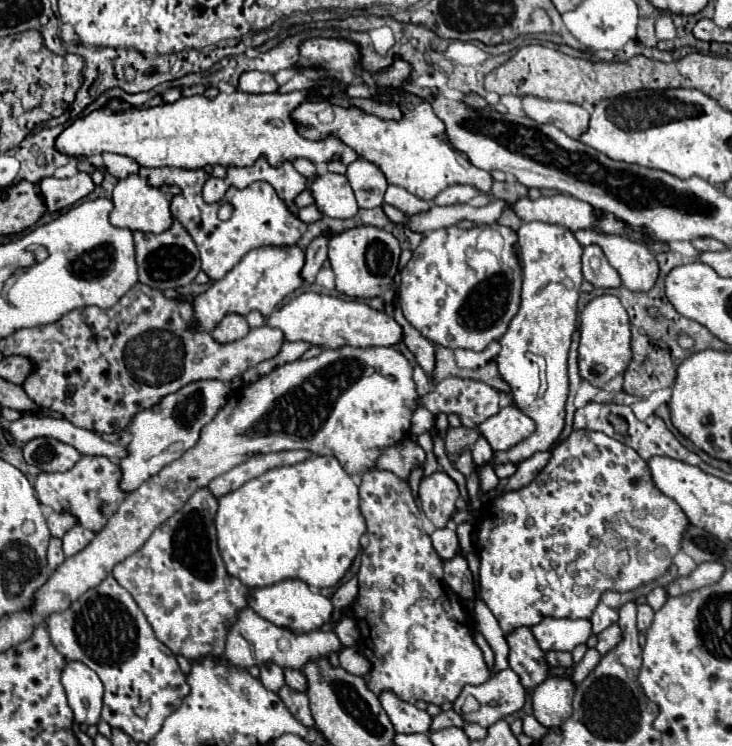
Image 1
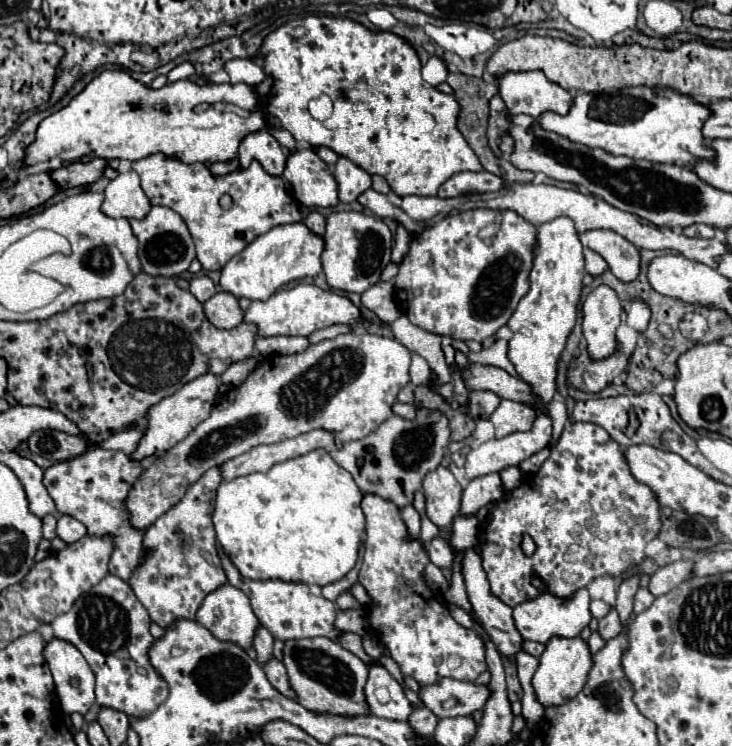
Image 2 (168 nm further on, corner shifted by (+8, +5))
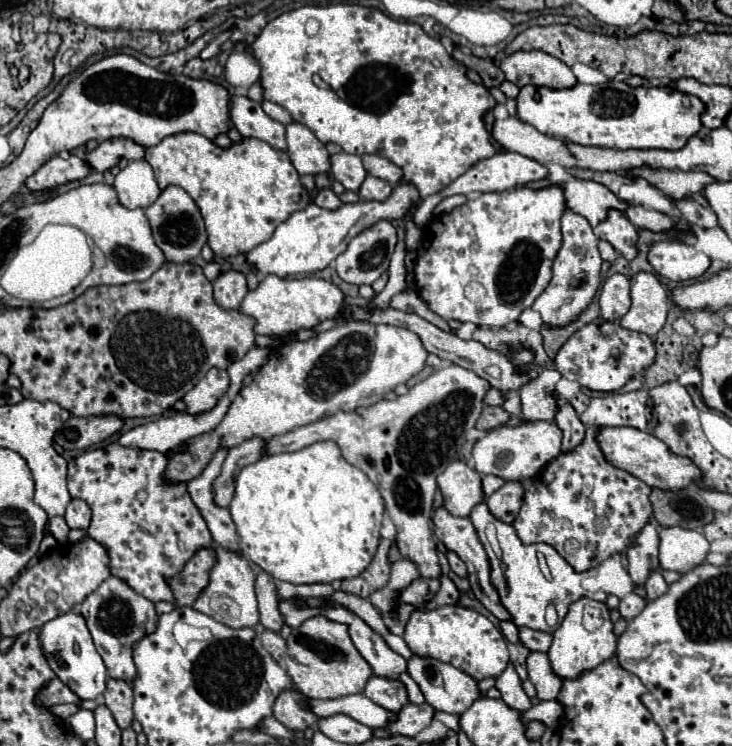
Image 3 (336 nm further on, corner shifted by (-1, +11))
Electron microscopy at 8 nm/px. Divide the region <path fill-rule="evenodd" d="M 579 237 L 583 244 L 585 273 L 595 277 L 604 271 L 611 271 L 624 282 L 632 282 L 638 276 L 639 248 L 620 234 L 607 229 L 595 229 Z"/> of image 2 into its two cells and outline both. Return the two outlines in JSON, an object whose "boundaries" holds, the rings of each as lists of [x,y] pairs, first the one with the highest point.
{"boundaries":[[[[607,229],[588,230],[579,235],[583,247],[600,254],[608,264],[609,271],[621,281],[632,282],[640,270],[640,253],[632,242]]],[[[583,247],[583,255],[585,258],[585,273],[591,274],[595,277],[603,274],[604,271],[609,271],[608,264],[604,258],[591,250],[590,248]]]]}

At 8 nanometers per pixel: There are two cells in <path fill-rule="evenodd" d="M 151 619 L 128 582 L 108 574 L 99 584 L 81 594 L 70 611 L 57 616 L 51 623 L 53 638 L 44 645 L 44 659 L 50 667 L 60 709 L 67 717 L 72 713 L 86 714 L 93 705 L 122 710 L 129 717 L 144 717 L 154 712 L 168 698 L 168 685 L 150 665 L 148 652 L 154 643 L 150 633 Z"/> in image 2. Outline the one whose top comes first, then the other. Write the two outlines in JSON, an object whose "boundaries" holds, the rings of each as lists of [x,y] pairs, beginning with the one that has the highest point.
{"boundaries":[[[[108,574],[99,584],[81,594],[74,602],[70,611],[57,616],[51,623],[53,636],[71,642],[76,646],[95,674],[95,697],[97,707],[109,706],[111,709],[122,710],[129,717],[144,717],[154,712],[168,698],[168,685],[160,674],[150,665],[148,652],[154,643],[150,633],[151,619],[128,582]]],[[[53,637],[44,645],[43,655],[54,679],[60,709],[67,717],[72,713],[86,714],[96,703],[95,674],[80,650],[67,640]]]]}

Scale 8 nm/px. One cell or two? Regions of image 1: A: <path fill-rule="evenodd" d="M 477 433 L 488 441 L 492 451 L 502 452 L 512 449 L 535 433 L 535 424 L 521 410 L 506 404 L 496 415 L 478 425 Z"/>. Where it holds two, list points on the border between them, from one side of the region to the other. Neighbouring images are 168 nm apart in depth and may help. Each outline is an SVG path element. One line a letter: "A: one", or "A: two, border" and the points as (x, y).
A: one

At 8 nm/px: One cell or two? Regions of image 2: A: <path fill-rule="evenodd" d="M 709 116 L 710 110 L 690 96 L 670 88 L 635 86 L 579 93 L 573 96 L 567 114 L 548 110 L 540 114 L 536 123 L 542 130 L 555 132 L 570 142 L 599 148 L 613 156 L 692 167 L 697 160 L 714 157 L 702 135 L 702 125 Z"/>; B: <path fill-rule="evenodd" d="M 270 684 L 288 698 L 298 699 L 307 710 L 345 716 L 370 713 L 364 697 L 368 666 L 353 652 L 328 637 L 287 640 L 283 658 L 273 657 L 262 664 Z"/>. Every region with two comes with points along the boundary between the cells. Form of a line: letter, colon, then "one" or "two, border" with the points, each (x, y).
A: one
B: two, border (281, 659), (280, 661), (286, 670), (288, 683), (296, 698)

